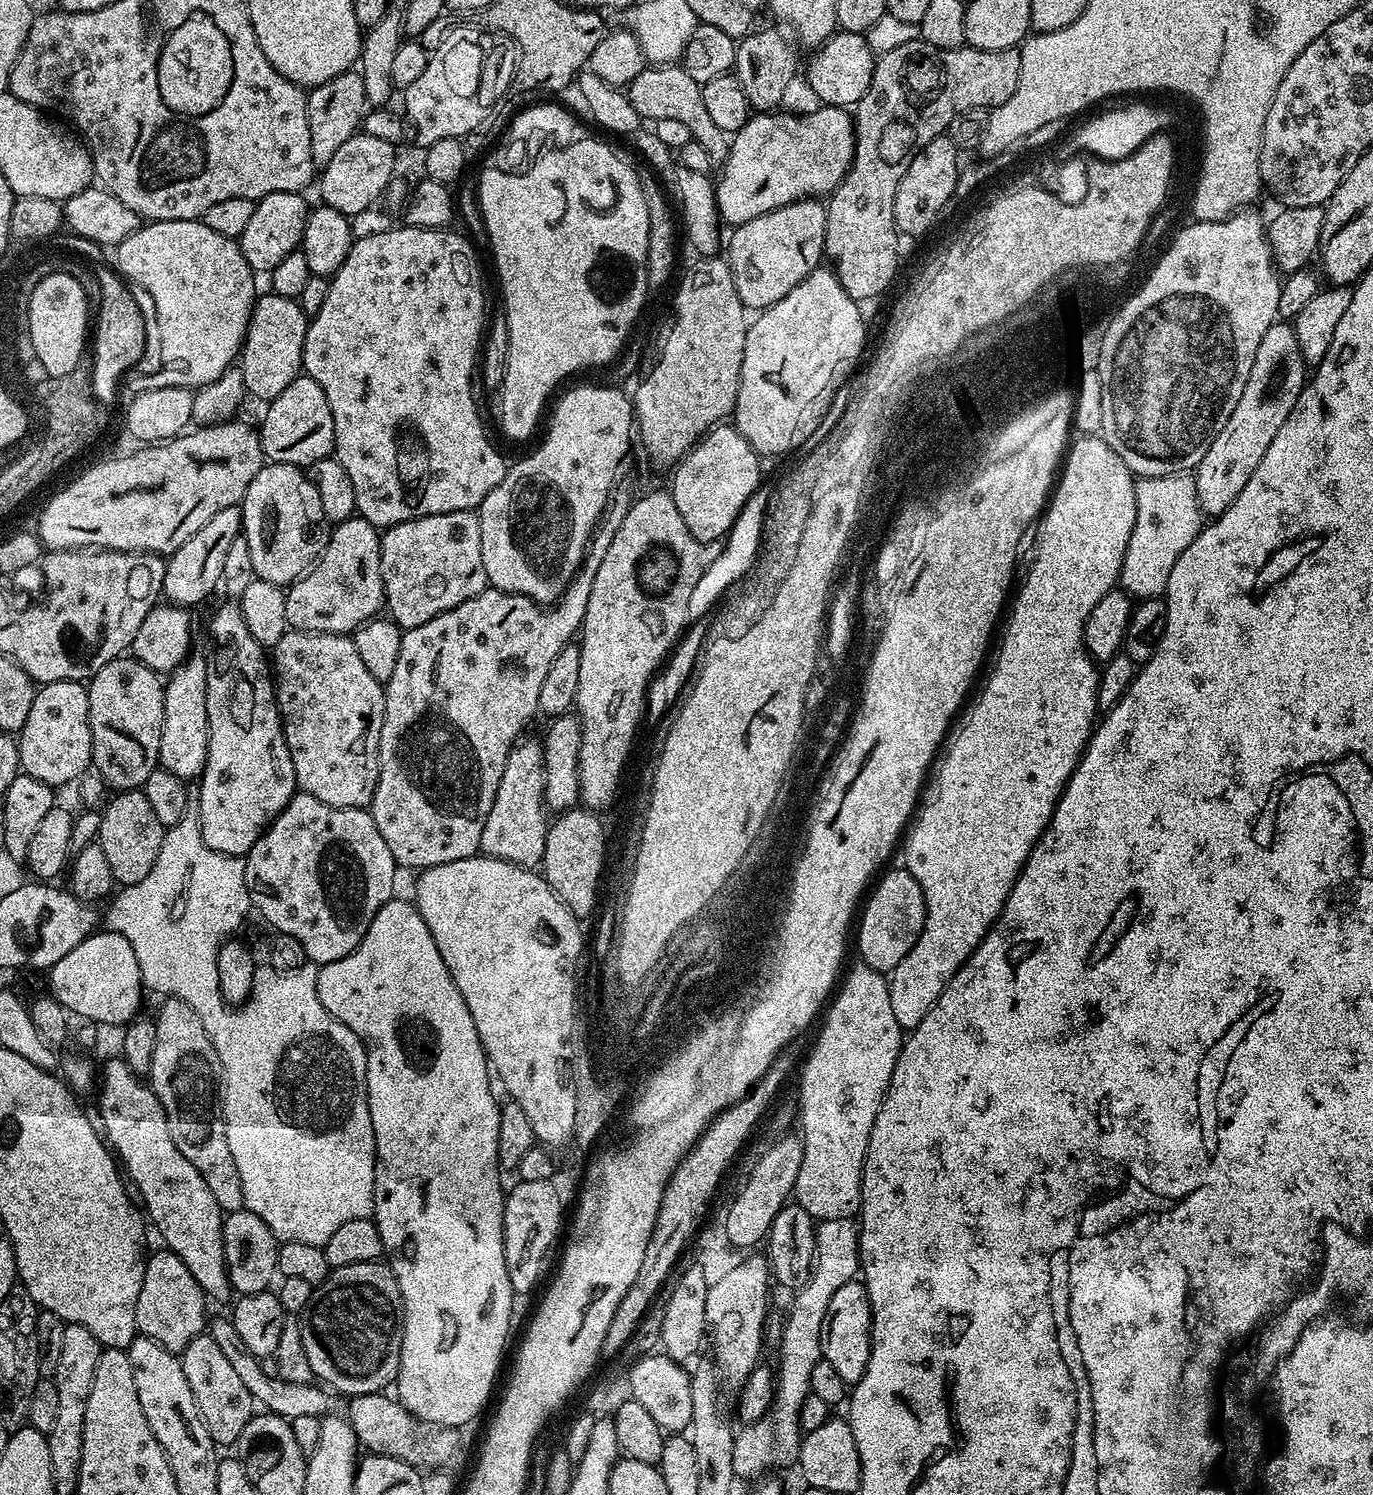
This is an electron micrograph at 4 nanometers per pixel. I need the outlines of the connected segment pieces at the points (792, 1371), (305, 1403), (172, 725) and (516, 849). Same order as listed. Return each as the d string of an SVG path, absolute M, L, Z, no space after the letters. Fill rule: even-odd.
M855 1219L819 1221L815 1234L815 1262L807 1282L797 1289L778 1341L780 1352L774 1374L772 1404L762 1418L741 1425L733 1435L733 1467L737 1479L763 1475L768 1468L788 1468L799 1461L801 1404L811 1395L811 1371L821 1360L821 1330L824 1328L826 1307L834 1292L855 1279L860 1270L859 1225Z
M231 1319L216 1320L213 1324L211 1321L210 1334L214 1338L214 1342L218 1342L222 1354L226 1354L226 1358L234 1365L238 1378L242 1378L246 1390L250 1390L253 1401L257 1405L264 1404L260 1406L263 1406L269 1412L273 1412L275 1416L284 1417L289 1422L294 1418L303 1418L305 1414L323 1418L333 1411L331 1400L333 1397L319 1383L291 1384L281 1379L266 1378L265 1374L262 1374L259 1359L254 1354L250 1354L250 1350L246 1350L246 1345L242 1343L238 1330L234 1330Z
M189 655L170 673L164 684L164 721L160 739L159 767L178 774L186 782L203 776L208 757L208 715L206 714L206 678L208 660Z
M528 739L517 740L506 758L506 770L502 770L502 779L498 781L494 806L490 806L486 826L482 826L480 852L536 870L544 862L550 813L544 802L544 746L539 739Z

